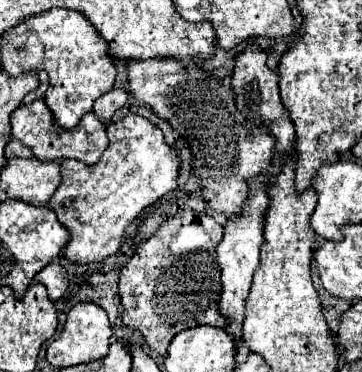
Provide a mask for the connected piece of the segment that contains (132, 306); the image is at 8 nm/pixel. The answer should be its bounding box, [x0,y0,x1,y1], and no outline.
[118,212,226,356]

